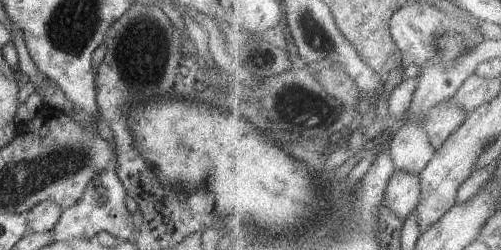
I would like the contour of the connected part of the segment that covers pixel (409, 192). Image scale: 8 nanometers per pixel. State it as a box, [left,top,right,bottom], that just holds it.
[387,170,423,220]

